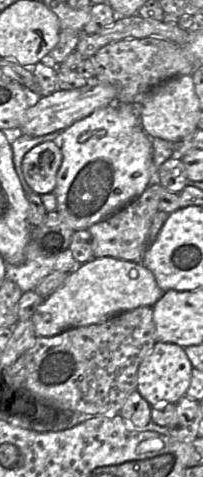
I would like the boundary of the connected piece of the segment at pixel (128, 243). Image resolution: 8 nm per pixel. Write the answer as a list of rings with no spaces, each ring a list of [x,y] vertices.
[[[152,181],[136,199],[87,229],[92,236],[94,257],[111,256],[136,263],[143,261],[149,247],[149,232],[152,220],[159,211],[159,188],[161,186],[158,181]]]

